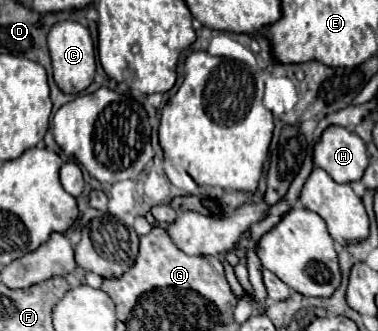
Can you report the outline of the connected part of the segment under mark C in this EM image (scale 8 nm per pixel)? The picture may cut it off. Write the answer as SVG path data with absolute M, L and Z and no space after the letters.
M78 21L56 23L48 33L48 49L54 67L54 81L64 93L78 95L94 81L94 73L96 73L94 41L90 37L90 31L84 25L80 25Z

